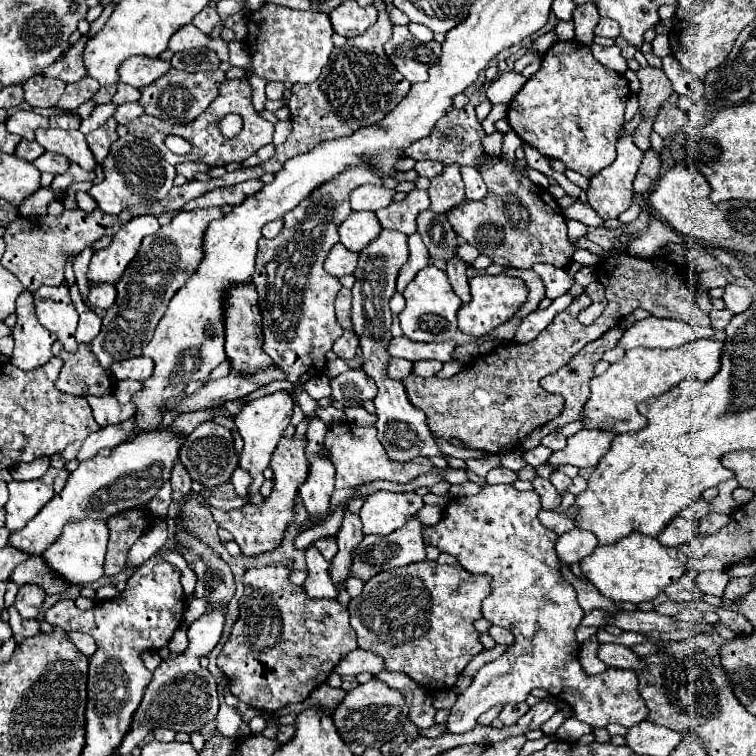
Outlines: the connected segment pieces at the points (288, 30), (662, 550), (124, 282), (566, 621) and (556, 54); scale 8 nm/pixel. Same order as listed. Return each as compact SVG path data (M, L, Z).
M264 3L258 11L248 15L246 47L252 63L250 73L266 81L282 83L312 83L318 79L322 67L328 63L334 49L332 23L322 11L296 11L276 3Z
M632 533L608 547L596 547L592 555L580 561L582 573L596 589L612 601L644 603L654 601L668 585L678 581L688 565L688 555L682 547L662 547L656 539L648 539L642 533Z
M220 207L178 211L170 225L160 227L158 233L144 237L142 247L134 257L130 269L126 269L124 277L116 285L116 305L106 311L106 317L102 319L102 331L90 343L100 363L104 363L104 369L108 369L112 361L140 357L142 347L152 339L154 329L164 315L168 301L202 263L204 231L208 229L208 223L220 217L224 217Z
M484 485L478 495L472 497L454 497L446 509L442 519L436 525L424 525L422 535L426 545L438 547L442 553L456 557L456 561L474 575L490 575L491 593L489 599L482 602L484 617L498 627L504 627L516 635L514 645L498 657L496 661L486 663L474 677L472 685L458 697L454 707L450 709L450 717L446 721L448 733L466 733L476 725L478 715L488 711L494 705L522 703L530 695L532 689L546 689L558 701L564 701L572 707L574 717L578 721L588 723L590 727L606 727L610 723L618 723L624 727L632 727L648 717L648 707L638 695L638 677L632 669L616 669L608 667L606 673L588 675L578 661L578 641L576 627L584 617L576 601L574 587L564 581L560 575L560 561L556 557L556 539L558 535L546 529L538 521L538 511L542 509L540 495L532 491L516 491L512 485Z
M558 41L542 55L540 69L508 105L508 123L524 143L536 147L544 157L560 159L568 169L590 179L616 159L616 141L624 125L628 95L630 89L624 75L598 63L588 45L580 45L578 41Z

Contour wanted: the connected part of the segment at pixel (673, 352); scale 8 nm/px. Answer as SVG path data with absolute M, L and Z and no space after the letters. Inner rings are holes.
M696 339L688 341L676 349L644 349L636 347L626 351L624 359L612 363L608 371L600 377L590 381L590 399L584 405L584 427L590 429L604 429L612 433L628 433L640 431L646 421L638 415L636 405L650 399L660 397L684 379L700 379L710 381L720 371L720 357L722 357L722 341L714 339Z

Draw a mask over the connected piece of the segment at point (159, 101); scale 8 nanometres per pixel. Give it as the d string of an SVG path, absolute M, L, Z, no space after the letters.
M170 69L156 83L140 89L142 97L138 99L138 103L144 107L146 115L176 121L176 125L182 125L182 123L194 121L218 97L218 85L224 79L226 79L226 75L222 73L222 69L198 71L198 73L184 73L184 71L178 71L178 69Z

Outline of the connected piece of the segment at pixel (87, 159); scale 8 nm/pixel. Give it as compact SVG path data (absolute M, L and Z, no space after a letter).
M36 129L36 141L46 149L54 153L66 155L72 163L78 163L80 167L88 171L96 171L96 159L92 151L88 149L86 137L80 131L64 131L64 129Z

